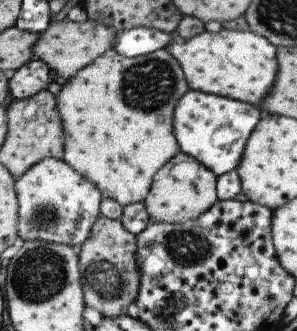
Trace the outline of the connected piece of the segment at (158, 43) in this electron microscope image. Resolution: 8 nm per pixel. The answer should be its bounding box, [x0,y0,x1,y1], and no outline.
[113,27,170,57]

